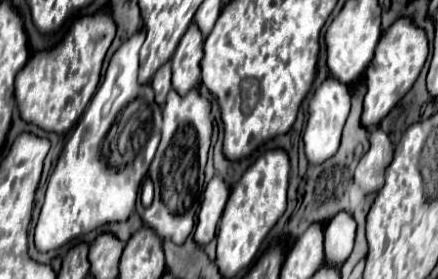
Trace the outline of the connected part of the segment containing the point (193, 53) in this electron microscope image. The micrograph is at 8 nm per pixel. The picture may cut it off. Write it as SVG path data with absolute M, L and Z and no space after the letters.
M192 22L170 60L172 62L172 88L182 96L188 90L200 86L202 44L204 44L204 38L200 34L200 28Z

